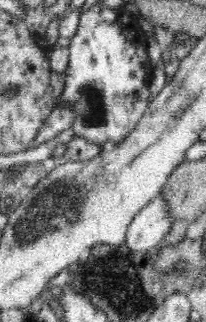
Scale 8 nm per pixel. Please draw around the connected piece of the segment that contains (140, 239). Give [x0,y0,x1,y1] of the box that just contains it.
[126,195,170,253]

